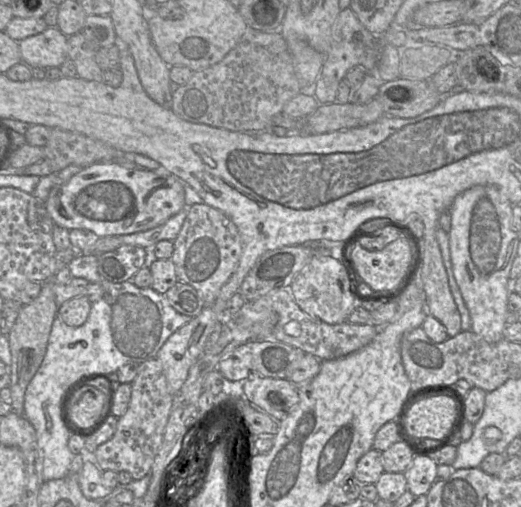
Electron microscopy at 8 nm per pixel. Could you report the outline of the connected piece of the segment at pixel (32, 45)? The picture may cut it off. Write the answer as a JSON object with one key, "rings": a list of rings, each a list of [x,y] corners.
{"rings":[[[56,26],[18,42],[22,62],[30,68],[60,67],[68,59],[68,37]]]}

